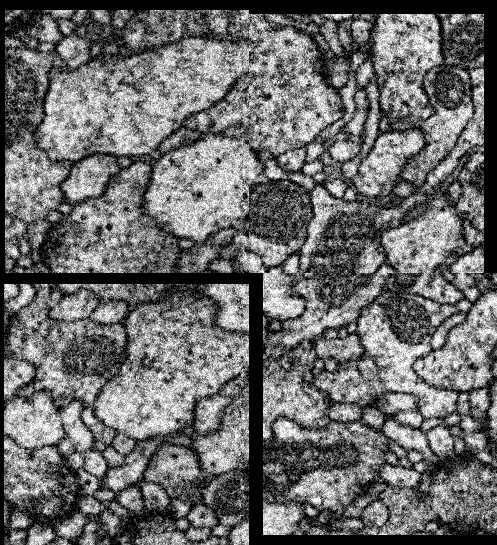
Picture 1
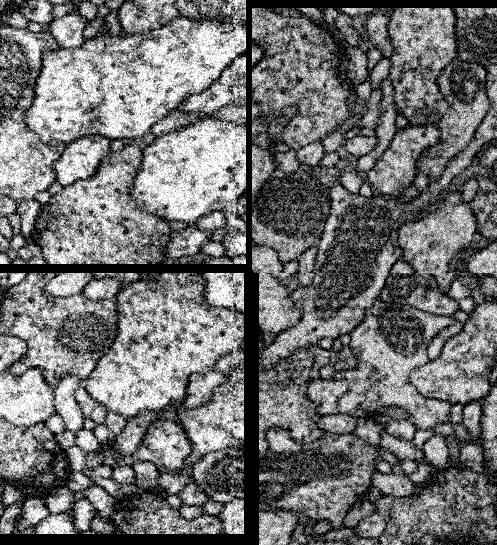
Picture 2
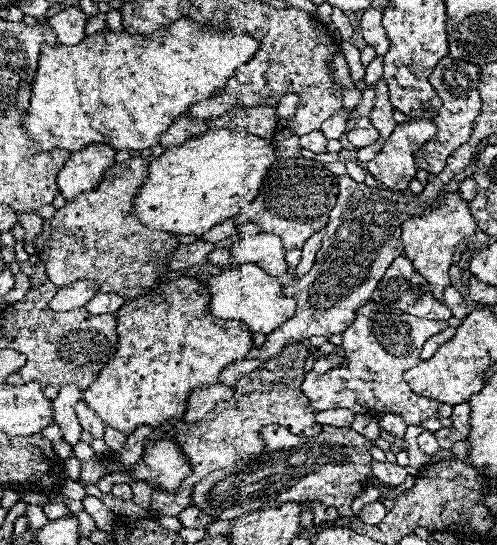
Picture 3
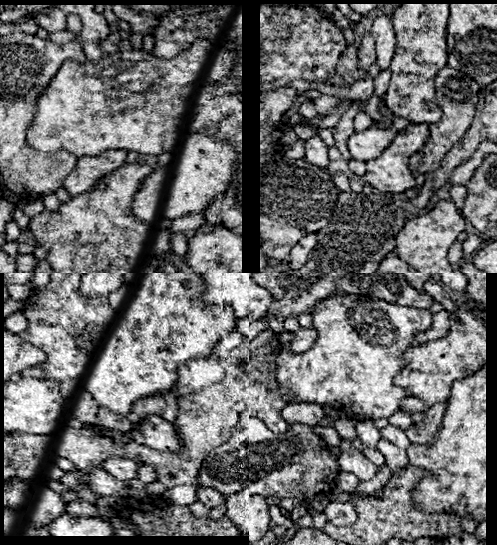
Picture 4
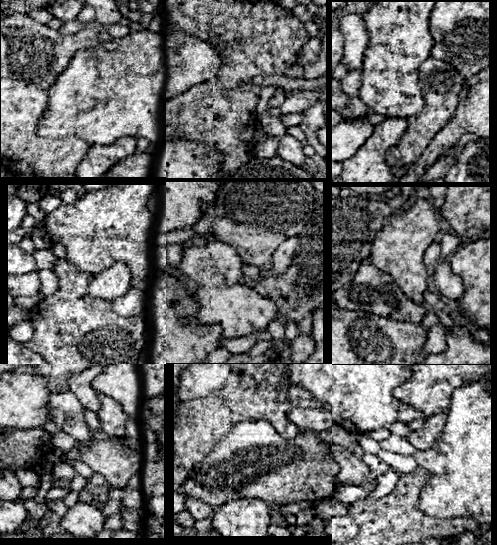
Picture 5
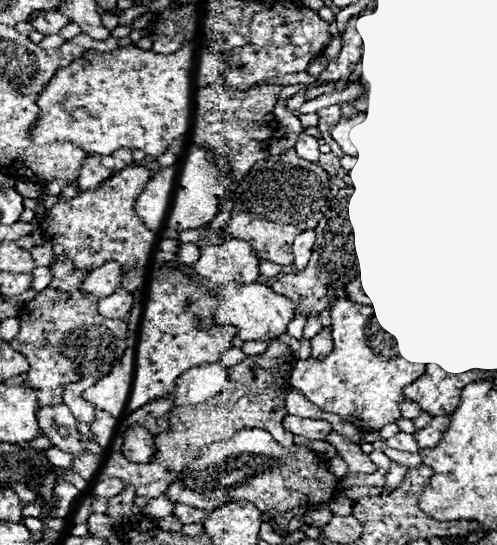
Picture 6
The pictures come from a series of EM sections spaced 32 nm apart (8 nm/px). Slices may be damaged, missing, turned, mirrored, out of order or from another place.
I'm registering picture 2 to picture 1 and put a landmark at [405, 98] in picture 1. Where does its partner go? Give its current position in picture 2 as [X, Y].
[422, 92]

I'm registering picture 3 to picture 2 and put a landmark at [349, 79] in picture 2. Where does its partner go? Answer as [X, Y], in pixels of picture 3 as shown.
[345, 74]

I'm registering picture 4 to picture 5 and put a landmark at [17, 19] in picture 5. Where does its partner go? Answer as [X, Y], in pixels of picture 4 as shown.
[3, 27]

